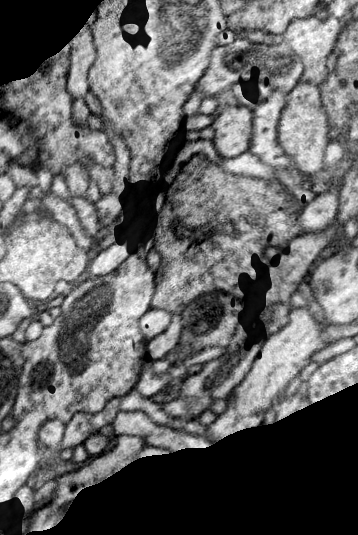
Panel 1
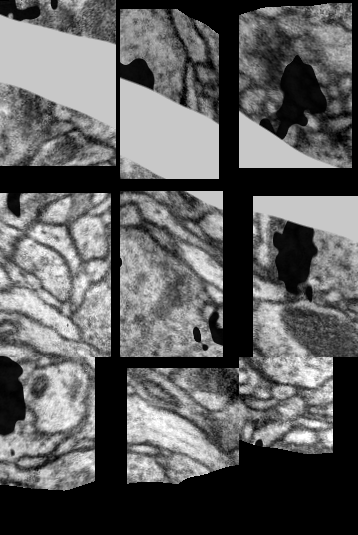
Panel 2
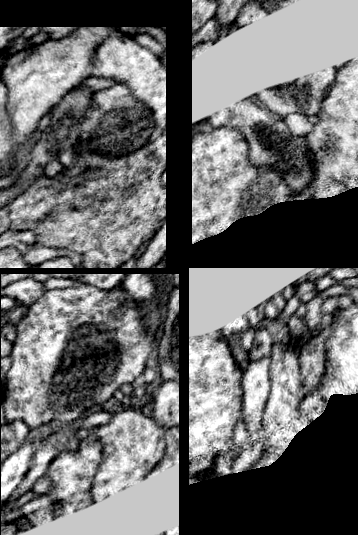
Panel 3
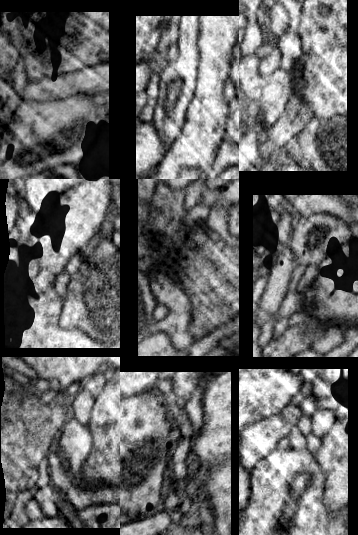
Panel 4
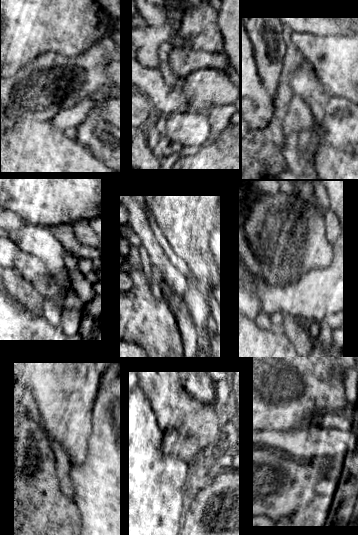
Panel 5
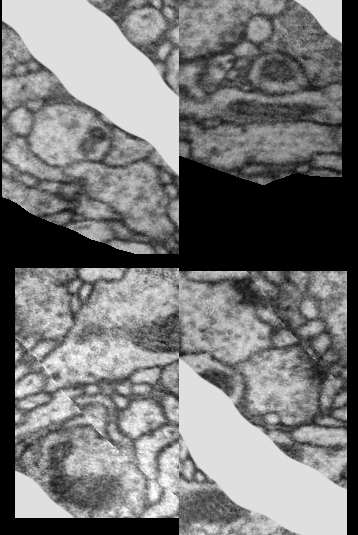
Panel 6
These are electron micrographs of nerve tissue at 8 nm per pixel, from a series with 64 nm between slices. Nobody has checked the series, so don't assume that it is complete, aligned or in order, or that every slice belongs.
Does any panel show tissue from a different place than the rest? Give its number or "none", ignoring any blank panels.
none

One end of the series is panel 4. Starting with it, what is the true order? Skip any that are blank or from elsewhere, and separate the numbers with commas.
4, 5, 3, 2, 1, 6

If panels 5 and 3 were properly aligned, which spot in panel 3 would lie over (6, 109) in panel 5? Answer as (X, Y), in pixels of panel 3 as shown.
(322, 179)

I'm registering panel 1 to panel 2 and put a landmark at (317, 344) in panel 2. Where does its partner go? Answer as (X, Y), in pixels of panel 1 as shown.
(93, 322)

